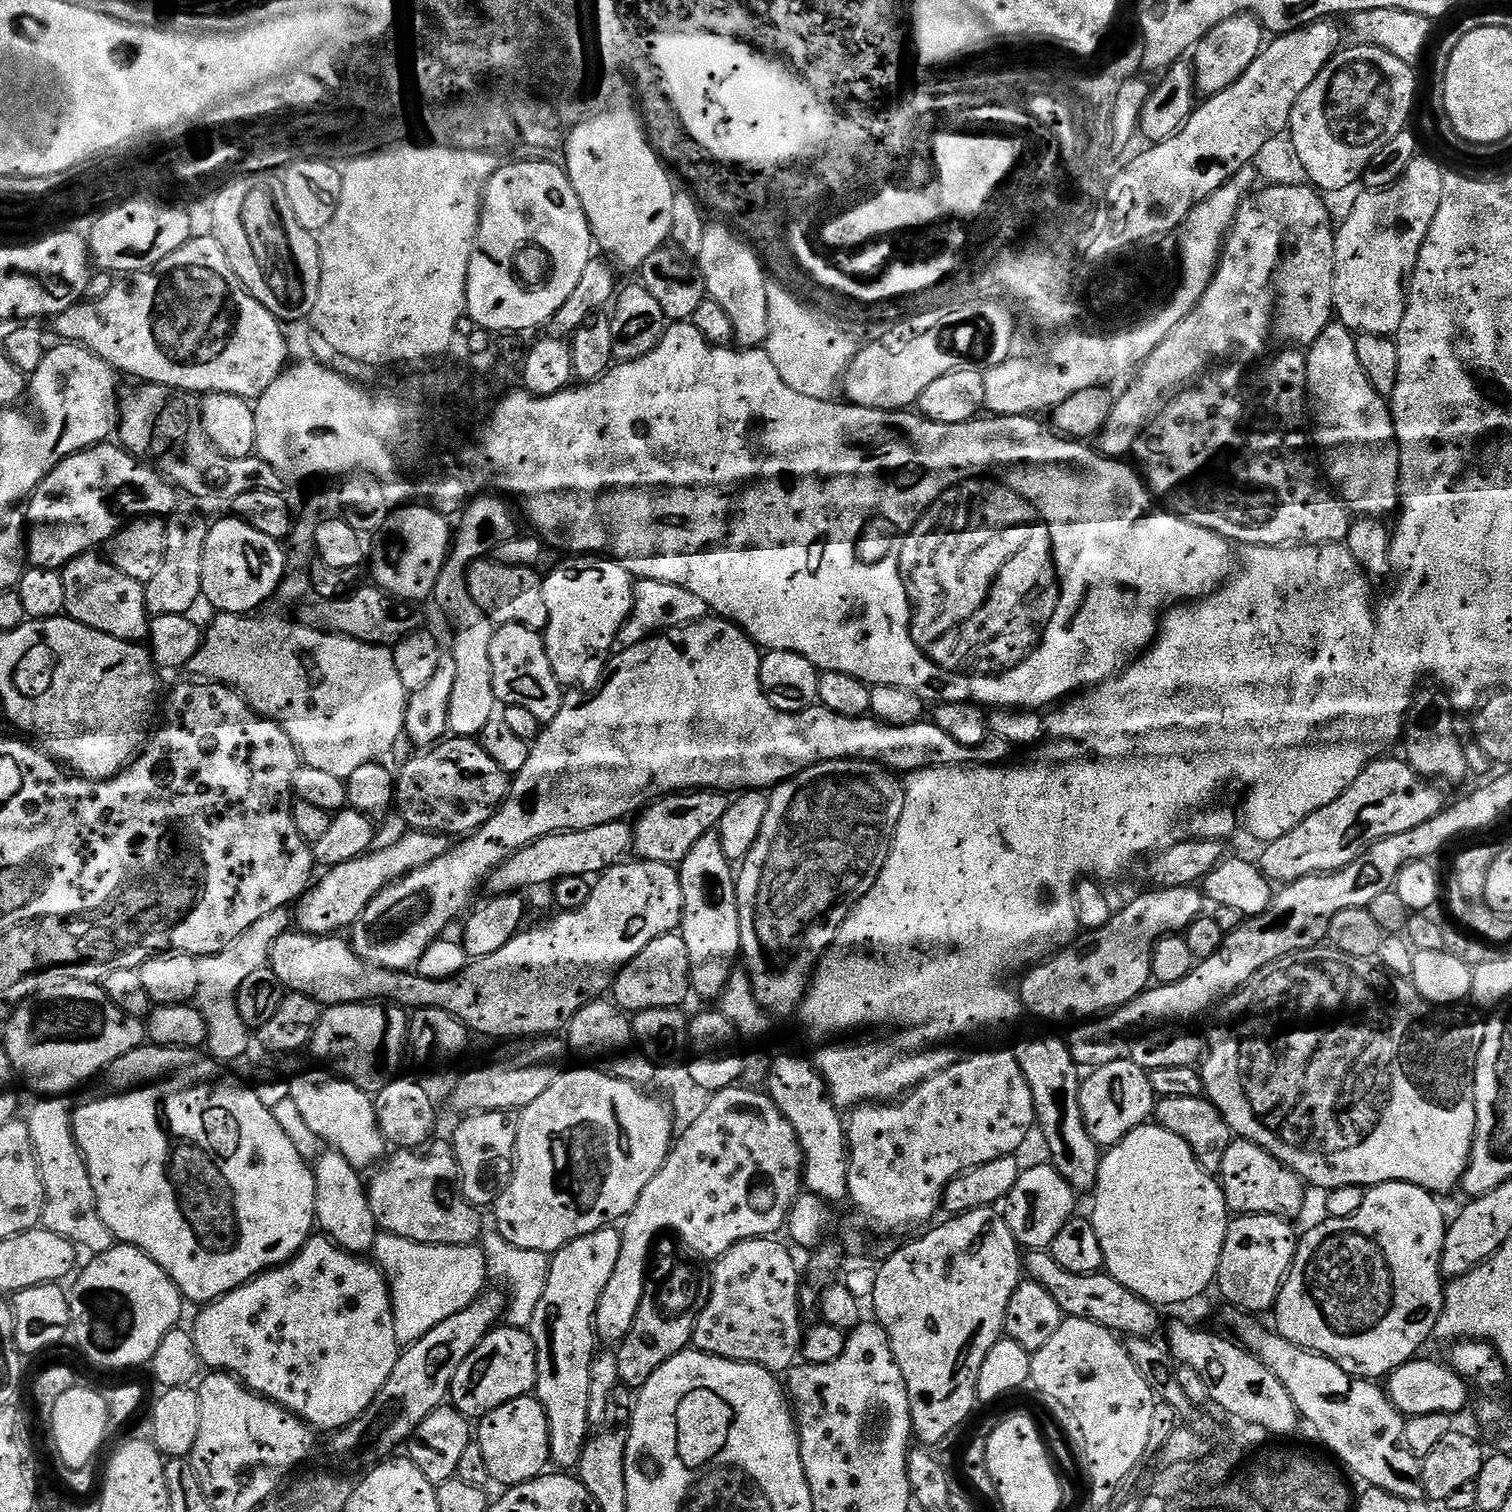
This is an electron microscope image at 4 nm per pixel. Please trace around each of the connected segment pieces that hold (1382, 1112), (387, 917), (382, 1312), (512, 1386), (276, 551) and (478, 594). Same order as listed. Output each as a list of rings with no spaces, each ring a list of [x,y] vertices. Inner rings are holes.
[[[1321,946],[1318,948],[1307,948],[1301,952],[1292,952],[1289,956],[1283,956],[1281,960],[1271,970],[1265,971],[1263,975],[1252,981],[1250,984],[1244,985],[1239,994],[1231,997],[1228,1012],[1232,1015],[1232,1020],[1236,1025],[1228,1024],[1224,1028],[1224,1032],[1212,1032],[1208,1036],[1208,1044],[1206,1040],[1206,1055],[1202,1060],[1202,1075],[1204,1078],[1204,1096],[1212,1101],[1212,1105],[1220,1111],[1222,1118],[1230,1126],[1230,1130],[1239,1139],[1254,1142],[1262,1150],[1266,1150],[1274,1158],[1278,1158],[1278,1162],[1282,1162],[1291,1172],[1299,1174],[1300,1179],[1305,1185],[1316,1188],[1324,1188],[1323,1190],[1331,1190],[1334,1188],[1345,1188],[1346,1186],[1354,1186],[1355,1188],[1367,1189],[1369,1186],[1385,1184],[1391,1180],[1401,1180],[1407,1184],[1413,1184],[1419,1188],[1424,1188],[1433,1194],[1441,1194],[1440,1192],[1448,1192],[1452,1187],[1459,1185],[1464,1178],[1464,1171],[1468,1169],[1472,1158],[1472,1143],[1474,1142],[1474,1134],[1476,1133],[1476,1095],[1474,1094],[1474,1078],[1476,1077],[1476,1059],[1482,1050],[1482,1038],[1484,1037],[1485,1021],[1480,1020],[1481,1013],[1467,1012],[1464,1006],[1444,1006],[1437,1007],[1417,994],[1416,987],[1412,985],[1411,979],[1403,976],[1391,975],[1383,967],[1372,965],[1371,959],[1363,960],[1357,956],[1351,956],[1345,952],[1339,952],[1337,948],[1331,946]]]
[[[705,618],[694,624],[685,624],[683,628],[669,628],[667,632],[661,632],[649,639],[636,644],[632,648],[617,651],[608,661],[606,679],[600,687],[589,691],[587,694],[565,695],[562,706],[558,710],[558,718],[554,718],[548,724],[543,725],[541,734],[537,740],[533,739],[530,744],[530,758],[526,758],[526,766],[511,777],[508,796],[504,803],[490,819],[477,828],[475,832],[463,837],[459,842],[453,843],[448,851],[443,852],[434,862],[421,864],[412,869],[406,876],[400,877],[395,884],[384,888],[372,901],[370,906],[361,914],[350,932],[350,943],[352,949],[367,961],[368,964],[376,964],[379,968],[389,968],[395,972],[406,972],[415,969],[416,964],[426,954],[426,950],[435,940],[441,939],[442,934],[456,919],[463,917],[469,911],[468,903],[476,896],[476,891],[492,875],[494,869],[506,858],[507,850],[525,848],[533,844],[538,838],[549,836],[555,832],[573,832],[574,830],[586,830],[590,826],[602,826],[606,822],[624,820],[627,812],[635,813],[643,809],[649,802],[655,802],[669,794],[679,794],[689,790],[768,790],[777,784],[783,784],[791,780],[793,776],[800,773],[803,768],[811,764],[820,764],[823,760],[870,760],[879,762],[881,767],[891,771],[907,774],[911,771],[919,771],[921,768],[953,767],[965,764],[978,763],[984,766],[998,766],[1005,763],[1012,752],[1012,745],[1005,740],[986,738],[974,748],[963,747],[954,742],[946,730],[942,730],[934,723],[921,722],[910,726],[890,726],[881,724],[875,718],[863,716],[843,716],[834,714],[829,708],[813,706],[807,712],[783,712],[778,710],[765,694],[760,684],[760,662],[762,659],[761,649],[744,633],[737,624],[723,618]]]
[[[323,1234],[313,1235],[287,1264],[261,1272],[256,1279],[249,1280],[247,1284],[235,1288],[232,1292],[227,1292],[219,1300],[213,1300],[211,1304],[201,1307],[199,1312],[200,1317],[197,1318],[196,1325],[191,1325],[190,1331],[200,1355],[200,1363],[205,1369],[219,1370],[235,1376],[241,1384],[245,1384],[253,1392],[264,1396],[267,1400],[274,1401],[275,1404],[281,1404],[295,1416],[311,1424],[313,1429],[325,1428],[328,1434],[335,1433],[341,1428],[347,1428],[369,1408],[376,1395],[382,1390],[382,1386],[386,1386],[390,1374],[394,1374],[394,1366],[402,1351],[401,1342],[396,1337],[394,1330],[392,1286],[388,1282],[388,1277],[371,1259],[356,1256],[353,1252],[347,1252],[345,1248],[339,1248],[333,1240],[329,1240]]]
[[[497,1326],[488,1337],[458,1366],[450,1389],[451,1407],[463,1416],[479,1418],[514,1398],[529,1395],[536,1386],[536,1347],[531,1331]]]
[[[239,518],[220,520],[213,523],[208,530],[206,546],[202,554],[203,599],[209,600],[220,614],[243,616],[255,613],[268,599],[279,593],[284,583],[286,569],[280,561],[281,545],[266,538]]]
[[[491,559],[475,560],[468,567],[470,598],[478,602],[483,612],[490,614],[497,625],[526,624],[540,626],[547,621],[548,611],[544,605],[544,590],[536,568],[510,568]]]

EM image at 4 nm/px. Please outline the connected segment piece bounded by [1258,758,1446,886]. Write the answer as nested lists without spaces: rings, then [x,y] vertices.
[[[1381,758],[1358,774],[1358,778],[1330,806],[1314,810],[1294,830],[1263,845],[1258,867],[1269,881],[1277,885],[1293,884],[1298,878],[1337,872],[1358,858],[1374,842],[1394,834],[1406,834],[1422,822],[1430,822],[1446,806],[1443,787],[1415,772],[1407,759]]]

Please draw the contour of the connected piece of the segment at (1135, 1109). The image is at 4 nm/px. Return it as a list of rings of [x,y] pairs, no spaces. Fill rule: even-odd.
[[[1131,1058],[1115,1060],[1087,1073],[1080,1086],[1080,1105],[1088,1132],[1101,1149],[1112,1148],[1130,1130],[1139,1128],[1153,1115],[1158,1097],[1152,1090],[1148,1073]]]

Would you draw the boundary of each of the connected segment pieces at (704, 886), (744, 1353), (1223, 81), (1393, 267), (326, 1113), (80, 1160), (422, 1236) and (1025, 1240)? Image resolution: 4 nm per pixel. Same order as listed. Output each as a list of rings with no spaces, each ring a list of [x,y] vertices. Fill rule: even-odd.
[[[709,830],[705,836],[698,838],[698,842],[694,842],[690,854],[686,854],[686,858],[679,861],[678,871],[682,882],[682,898],[684,899],[684,917],[680,920],[678,932],[686,942],[686,950],[690,958],[690,970],[692,971],[690,988],[695,995],[697,992],[700,996],[716,998],[728,985],[728,977],[734,971],[732,959],[735,956],[737,959],[741,955],[737,877],[734,875],[733,861],[728,860],[722,850],[719,831]]]
[[[743,1240],[711,1265],[708,1304],[700,1311],[692,1335],[695,1351],[757,1364],[773,1374],[787,1373],[797,1363],[802,1352],[800,1272],[795,1258],[778,1241]]]
[[[1245,14],[1224,20],[1206,38],[1202,38],[1194,49],[1194,75],[1196,78],[1196,90],[1201,97],[1216,96],[1222,90],[1234,86],[1246,70],[1258,58],[1258,54],[1265,47],[1266,29],[1255,16]]]
[[[1424,154],[1417,155],[1414,162],[1410,162],[1410,166],[1406,170],[1406,174],[1402,174],[1402,178],[1398,178],[1398,182],[1394,182],[1388,188],[1374,188],[1371,190],[1361,191],[1361,196],[1352,204],[1352,209],[1348,212],[1348,217],[1344,220],[1344,225],[1336,228],[1336,249],[1334,250],[1334,302],[1332,303],[1335,315],[1338,317],[1339,323],[1345,324],[1353,334],[1365,332],[1366,334],[1378,334],[1389,338],[1395,337],[1396,331],[1402,326],[1402,318],[1406,314],[1406,306],[1408,305],[1408,285],[1410,277],[1416,268],[1418,262],[1418,254],[1422,250],[1422,242],[1426,238],[1426,234],[1430,230],[1430,222],[1434,222],[1434,214],[1438,214],[1438,206],[1442,203],[1442,186],[1444,185],[1445,169],[1440,169],[1440,164],[1436,160]]]
[[[304,1072],[291,1077],[290,1098],[294,1106],[298,1106],[302,1118],[306,1118],[306,1126],[310,1126],[331,1151],[342,1154],[350,1166],[365,1170],[371,1164],[379,1165],[386,1156],[386,1141],[376,1117],[375,1099],[351,1080],[328,1072]]]
[[[63,1095],[37,1100],[40,1101],[33,1106],[32,1113],[26,1116],[26,1123],[30,1130],[30,1142],[34,1142],[34,1152],[46,1190],[42,1227],[54,1234],[62,1234],[62,1238],[72,1241],[81,1249],[89,1248],[89,1253],[99,1254],[110,1250],[114,1237],[110,1226],[102,1222],[94,1182],[90,1182],[90,1170],[72,1129],[74,1104]]]
[[[400,1150],[394,1155],[397,1156],[389,1155],[387,1159],[383,1161],[382,1167],[379,1169],[381,1172],[378,1173],[373,1180],[370,1180],[370,1183],[367,1185],[370,1210],[374,1210],[374,1218],[376,1219],[377,1225],[379,1225],[379,1227],[385,1232],[389,1232],[395,1236],[401,1236],[402,1238],[410,1238],[419,1244],[476,1244],[477,1241],[481,1239],[482,1235],[482,1227],[480,1228],[481,1209],[475,1204],[468,1203],[468,1201],[464,1199],[463,1195],[461,1195],[459,1191],[451,1192],[451,1190],[448,1188],[436,1188],[436,1179],[438,1179],[440,1176],[439,1154],[432,1152],[429,1154],[429,1156],[418,1156],[422,1154],[417,1154],[412,1150]]]
[[[1043,1163],[1036,1164],[1033,1168],[1025,1167],[1018,1182],[1014,1182],[1014,1190],[1010,1190],[1002,1202],[1004,1220],[1017,1242],[1028,1250],[1051,1249],[1054,1238],[1058,1238],[1058,1230],[1062,1230],[1062,1226],[1066,1226],[1077,1215],[1078,1194],[1051,1163]]]

